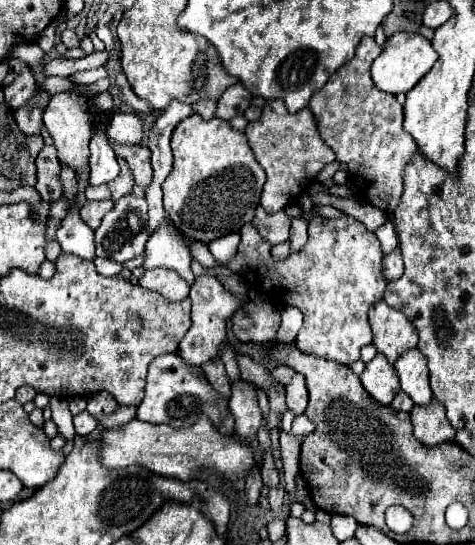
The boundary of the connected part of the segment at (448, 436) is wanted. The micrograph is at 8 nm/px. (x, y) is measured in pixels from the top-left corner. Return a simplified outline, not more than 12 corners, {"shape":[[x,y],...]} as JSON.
{"shape":[[436,398],[414,406],[414,436],[426,446],[454,440],[446,412]]}

